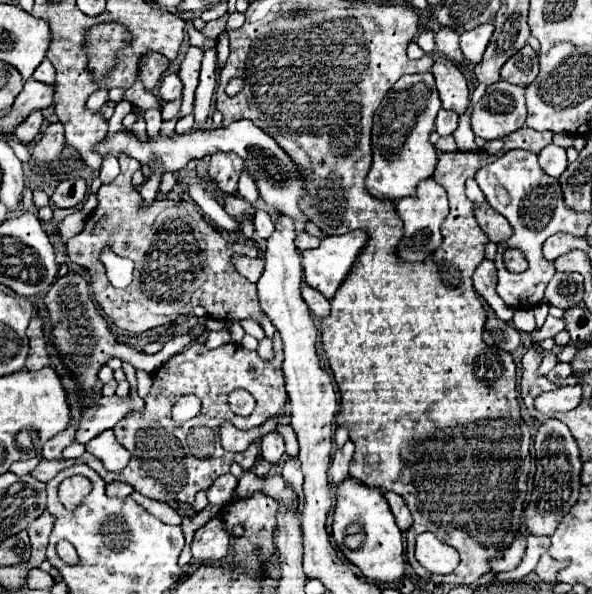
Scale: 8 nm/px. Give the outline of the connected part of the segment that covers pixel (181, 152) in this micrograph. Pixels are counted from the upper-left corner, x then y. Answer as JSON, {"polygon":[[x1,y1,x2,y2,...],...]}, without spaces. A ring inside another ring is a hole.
{"polygon":[[236,121,230,123,228,127,220,127,220,129,212,129,212,131,196,131,192,129,192,133,184,133,184,135,158,135,158,137,146,137,144,141,140,141,132,131,120,129,118,133,104,137,98,145,96,151,100,153,100,157,108,157,114,155,118,157,120,153,136,159,140,165,146,165,148,169,160,167,164,173,172,171,178,173,182,169,186,169,186,165,192,159,202,159,206,155,218,153,218,151,232,151,236,155,242,157,242,161,246,163,246,167,250,169,250,173,254,173,254,179,258,181,258,191,260,197,272,205,274,209,282,211,284,215,292,217,294,221,304,221,308,223,306,215,298,209,298,199,302,195,302,177,298,177,298,167,286,157,286,153,282,153,282,149,278,147,278,143,262,133,262,129,258,129,252,121]]}

